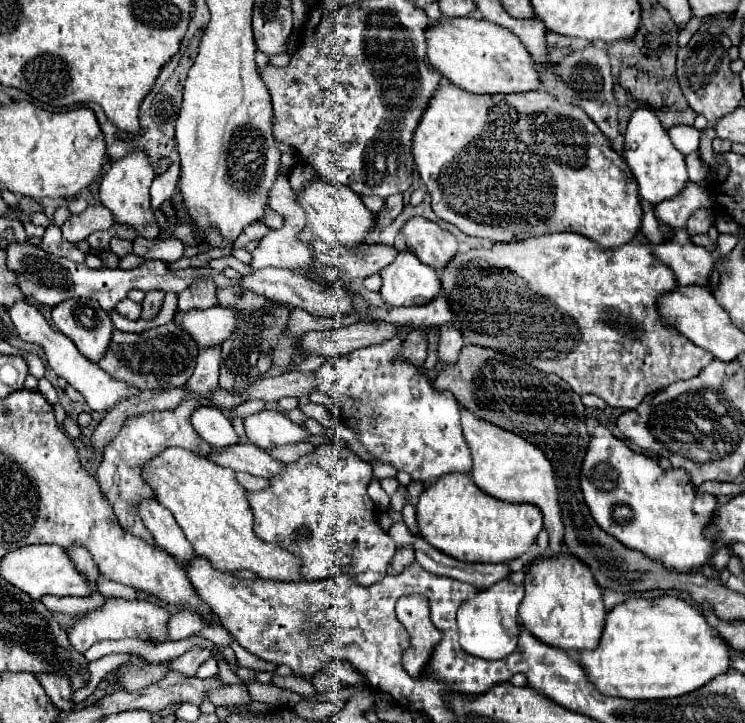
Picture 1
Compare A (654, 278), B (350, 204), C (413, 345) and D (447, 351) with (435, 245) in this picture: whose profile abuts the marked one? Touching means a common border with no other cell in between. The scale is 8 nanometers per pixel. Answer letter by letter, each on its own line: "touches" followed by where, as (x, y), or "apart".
A: touches (449, 260)
B: apart
C: apart
D: apart

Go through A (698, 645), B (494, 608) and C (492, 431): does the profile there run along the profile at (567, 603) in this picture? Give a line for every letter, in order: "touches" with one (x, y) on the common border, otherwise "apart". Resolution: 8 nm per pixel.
A: touches (599, 636)
B: touches (519, 603)
C: touches (556, 552)

